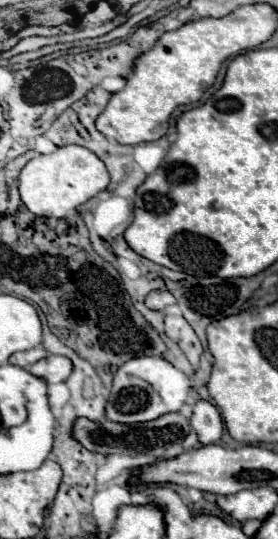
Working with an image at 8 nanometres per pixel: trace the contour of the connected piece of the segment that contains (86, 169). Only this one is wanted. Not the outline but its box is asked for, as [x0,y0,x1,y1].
[18,146,110,218]

